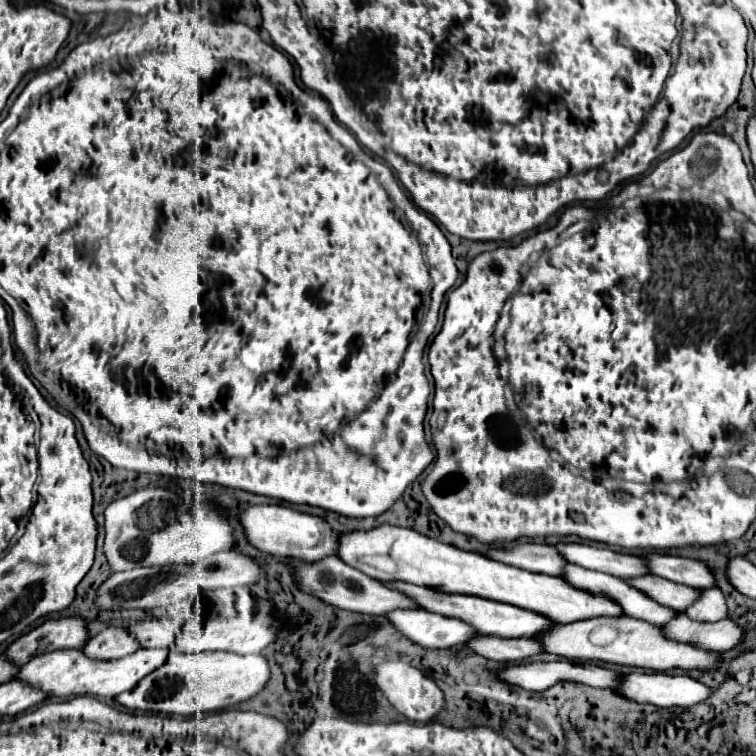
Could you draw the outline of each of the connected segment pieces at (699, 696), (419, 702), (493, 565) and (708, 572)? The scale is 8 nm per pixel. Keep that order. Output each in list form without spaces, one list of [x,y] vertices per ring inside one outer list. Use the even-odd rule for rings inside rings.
[[[658,672],[624,676],[622,690],[618,690],[618,694],[634,702],[656,704],[660,708],[690,708],[694,704],[708,700],[714,694],[714,690],[690,676],[668,676]]]
[[[384,662],[376,666],[376,684],[378,688],[388,696],[392,706],[404,714],[408,720],[416,722],[430,722],[440,712],[446,710],[446,696],[436,686],[436,682],[428,676],[424,676],[418,668],[410,666],[408,662]]]
[[[384,524],[370,532],[342,534],[338,558],[364,574],[374,572],[370,576],[376,580],[384,580],[384,582],[400,580],[400,582],[416,584],[416,586],[426,586],[438,592],[470,594],[470,596],[480,596],[488,600],[500,600],[506,604],[514,604],[518,608],[544,614],[546,618],[558,624],[570,624],[570,622],[600,618],[600,616],[620,618],[624,614],[620,604],[606,594],[580,590],[572,586],[568,580],[558,576],[546,576],[538,572],[520,570],[516,566],[506,566],[502,562],[496,562],[476,552],[458,550],[454,546],[422,536],[410,528]],[[384,572],[392,572],[392,574],[384,574]]]
[[[650,554],[646,558],[648,562],[652,562],[652,574],[656,576],[670,578],[672,582],[686,584],[692,588],[716,588],[714,570],[702,560],[662,554]]]

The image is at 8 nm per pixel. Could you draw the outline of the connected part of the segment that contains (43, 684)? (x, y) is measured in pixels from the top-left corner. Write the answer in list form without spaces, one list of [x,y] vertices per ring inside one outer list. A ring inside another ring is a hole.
[[[80,648],[78,650],[62,650],[62,656],[58,652],[50,652],[48,658],[42,662],[44,654],[32,658],[32,662],[24,664],[18,672],[16,678],[26,680],[42,690],[48,692],[48,696],[80,696],[80,694],[90,694],[90,696],[98,696],[98,698],[116,698],[118,694],[132,690],[144,676],[152,674],[154,670],[158,670],[166,658],[168,658],[168,650],[148,650],[142,648],[134,654],[128,654],[120,660],[98,660],[98,658],[88,658]],[[66,652],[78,652],[78,662],[68,656]]]

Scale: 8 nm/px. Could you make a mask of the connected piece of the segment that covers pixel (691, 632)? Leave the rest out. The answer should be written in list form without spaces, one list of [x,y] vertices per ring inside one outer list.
[[[684,612],[678,614],[676,622],[670,622],[664,626],[664,632],[668,638],[676,638],[678,642],[692,642],[700,648],[728,652],[740,644],[740,638],[744,636],[744,628],[736,624],[734,620],[726,618],[724,622],[692,622]]]

